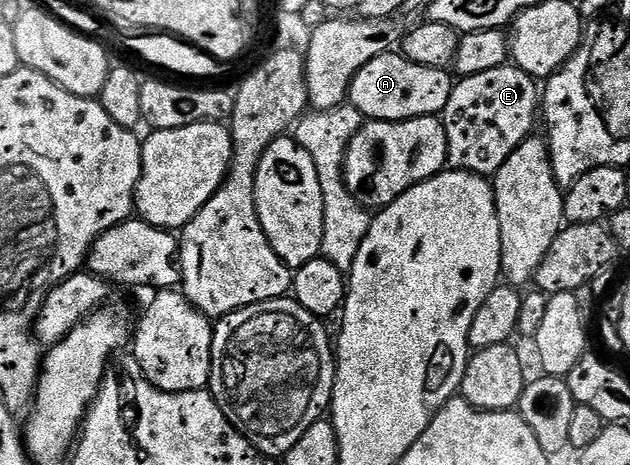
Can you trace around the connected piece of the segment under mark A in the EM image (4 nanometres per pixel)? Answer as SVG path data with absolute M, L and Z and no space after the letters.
M389 50L366 62L366 66L362 66L358 74L354 74L347 103L355 106L368 120L409 120L423 116L440 116L446 102L450 102L453 83L454 76L451 71L434 66L418 66L418 62L410 62L410 58L406 58L399 51Z

